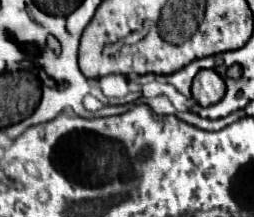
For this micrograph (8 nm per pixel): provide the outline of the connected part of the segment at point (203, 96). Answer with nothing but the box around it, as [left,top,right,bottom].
[193,69,225,105]

